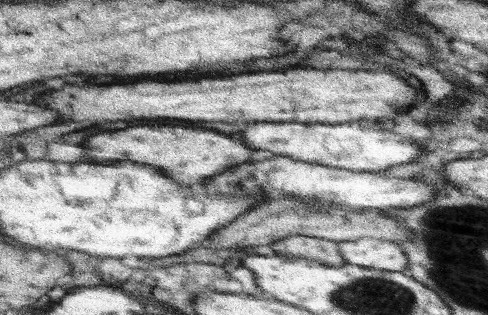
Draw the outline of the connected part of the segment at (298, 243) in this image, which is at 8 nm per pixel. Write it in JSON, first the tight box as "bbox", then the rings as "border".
{"bbox":[272,235,346,267],"border":[[[304,235],[286,236],[278,243],[272,245],[272,249],[280,255],[290,255],[294,258],[308,258],[323,264],[340,267],[346,264],[346,259],[342,258],[339,242],[309,237]]]}

